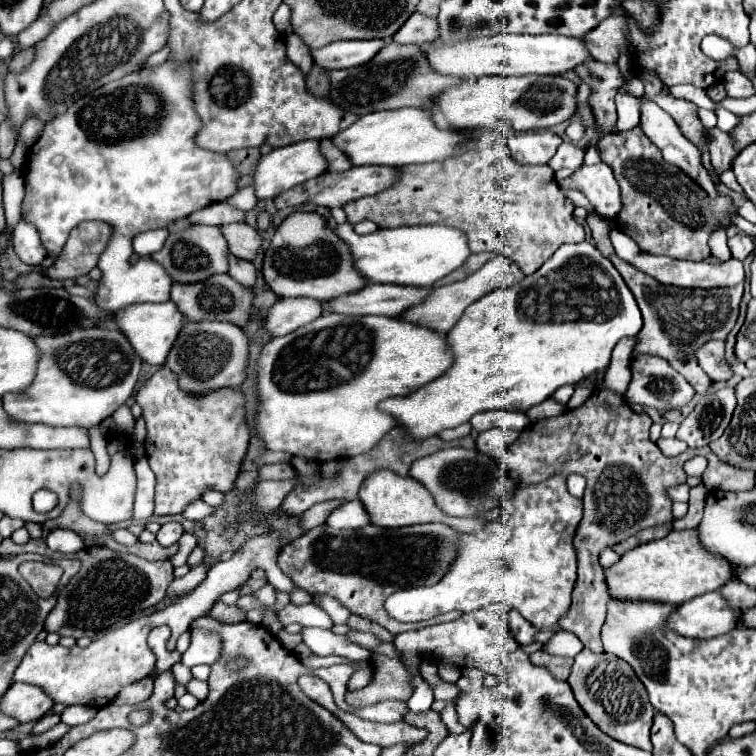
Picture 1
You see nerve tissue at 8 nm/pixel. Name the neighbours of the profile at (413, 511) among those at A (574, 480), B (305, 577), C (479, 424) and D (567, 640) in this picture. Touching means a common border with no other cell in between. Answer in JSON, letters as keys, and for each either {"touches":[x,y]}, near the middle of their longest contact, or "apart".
{"A":"apart","B":{"touches":[414,524]},"C":"apart","D":"apart"}

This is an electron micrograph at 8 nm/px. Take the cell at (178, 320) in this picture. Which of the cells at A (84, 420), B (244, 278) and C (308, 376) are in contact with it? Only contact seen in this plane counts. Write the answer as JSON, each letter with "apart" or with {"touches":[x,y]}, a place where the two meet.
{"A":{"touches":[131,345]},"B":"apart","C":"apart"}

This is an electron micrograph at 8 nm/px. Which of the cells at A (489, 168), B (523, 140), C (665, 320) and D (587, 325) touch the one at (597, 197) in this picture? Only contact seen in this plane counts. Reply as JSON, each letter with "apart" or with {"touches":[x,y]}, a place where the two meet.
{"A":{"touches":[557,183]},"B":"apart","C":{"touches":[601,215]},"D":"apart"}

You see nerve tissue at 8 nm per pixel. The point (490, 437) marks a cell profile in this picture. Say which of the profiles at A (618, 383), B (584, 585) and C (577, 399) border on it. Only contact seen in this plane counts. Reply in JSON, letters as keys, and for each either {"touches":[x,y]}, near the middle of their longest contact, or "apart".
{"A":"apart","B":{"touches":[512,442]},"C":"apart"}

